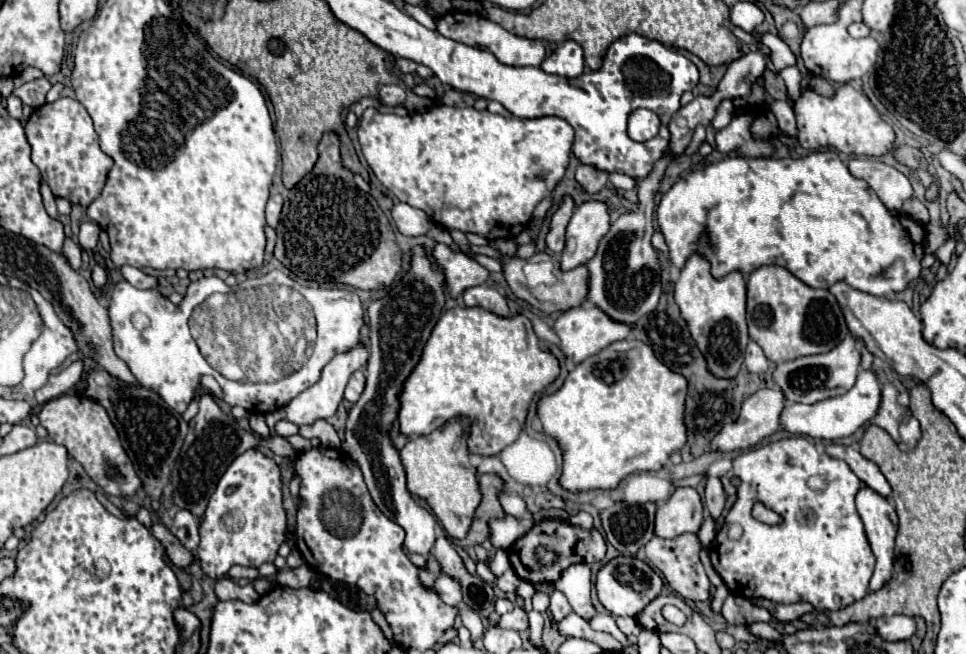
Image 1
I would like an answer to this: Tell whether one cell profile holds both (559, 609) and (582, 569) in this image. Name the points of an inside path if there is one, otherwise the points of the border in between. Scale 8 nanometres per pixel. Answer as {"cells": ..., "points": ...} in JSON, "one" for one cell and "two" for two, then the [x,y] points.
{"cells":"two","points":[[555,589],[558,589],[568,599],[568,602],[572,605],[573,613]]}

